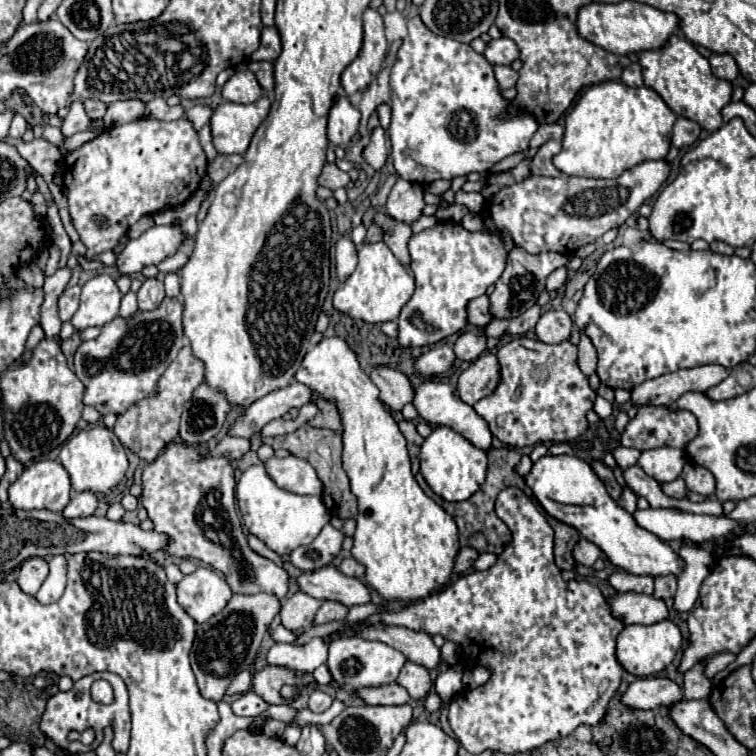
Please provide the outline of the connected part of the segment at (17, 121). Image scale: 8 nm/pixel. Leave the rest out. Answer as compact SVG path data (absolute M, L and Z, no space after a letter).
M15 114L13 118L13 124L11 124L11 130L9 130L9 136L11 138L21 138L25 134L25 126L27 126L27 120L19 114Z

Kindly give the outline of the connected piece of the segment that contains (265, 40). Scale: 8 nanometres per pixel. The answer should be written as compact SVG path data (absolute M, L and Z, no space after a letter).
M263 28L261 46L253 52L253 62L275 62L281 54L281 38L275 28Z

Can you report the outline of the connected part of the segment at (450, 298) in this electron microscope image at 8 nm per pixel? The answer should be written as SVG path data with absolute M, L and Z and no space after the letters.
M437 222L433 228L413 234L409 240L409 254L411 254L411 270L415 274L415 292L399 314L397 340L401 346L411 348L435 344L451 334L461 332L469 324L467 322L469 302L483 296L487 288L499 280L507 260L507 250L503 248L497 236L471 236L471 232L467 232L461 224L453 222Z

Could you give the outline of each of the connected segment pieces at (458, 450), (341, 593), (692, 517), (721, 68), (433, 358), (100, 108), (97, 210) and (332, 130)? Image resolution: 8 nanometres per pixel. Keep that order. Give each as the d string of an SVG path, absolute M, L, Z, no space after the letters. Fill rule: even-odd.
M437 426L421 446L421 474L437 496L447 502L463 502L473 496L487 474L487 452L473 446L467 438L449 426Z
M333 566L319 568L317 572L305 572L299 576L299 586L305 594L317 600L335 600L347 608L357 604L369 604L371 592L367 584L357 578L349 578Z
M637 510L633 514L639 526L653 532L665 542L687 538L695 544L713 542L729 534L737 534L739 524L725 516L705 516L705 514L687 514L679 510Z
M713 54L709 58L709 62L711 62L713 74L717 78L723 78L727 82L733 82L737 78L737 74L739 74L739 68L737 68L735 60L729 54Z
M443 344L443 346L433 348L433 350L425 352L423 356L419 356L419 358L415 360L415 366L417 366L417 370L419 370L423 376L433 376L433 374L445 372L453 362L455 362L453 348L451 348L449 344Z
M85 100L83 106L85 106L85 112L87 112L87 116L91 120L101 120L103 114L105 114L105 110L107 110L107 106L101 104L99 100Z
M141 118L105 130L79 150L69 152L63 166L63 186L73 226L87 248L85 258L95 260L99 254L113 250L119 238L141 216L155 214L191 198L205 172L205 152L187 118L177 122ZM95 214L103 214L109 220L105 230L93 222Z
M339 94L329 112L329 128L327 128L329 142L335 146L347 146L359 130L359 120L361 114L357 112L357 108L351 106L343 98L343 94Z

